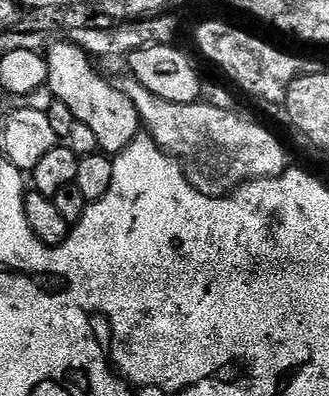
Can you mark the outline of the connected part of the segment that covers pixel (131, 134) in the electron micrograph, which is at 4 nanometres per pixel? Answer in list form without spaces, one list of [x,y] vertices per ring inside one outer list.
[[[62,40],[48,47],[49,78],[47,89],[53,93],[56,101],[67,104],[71,108],[71,116],[79,124],[87,124],[97,141],[98,151],[110,156],[122,154],[139,136],[142,129],[141,117],[131,104],[131,100],[117,89],[112,81],[108,82],[96,70],[94,59],[83,48],[74,42]]]

